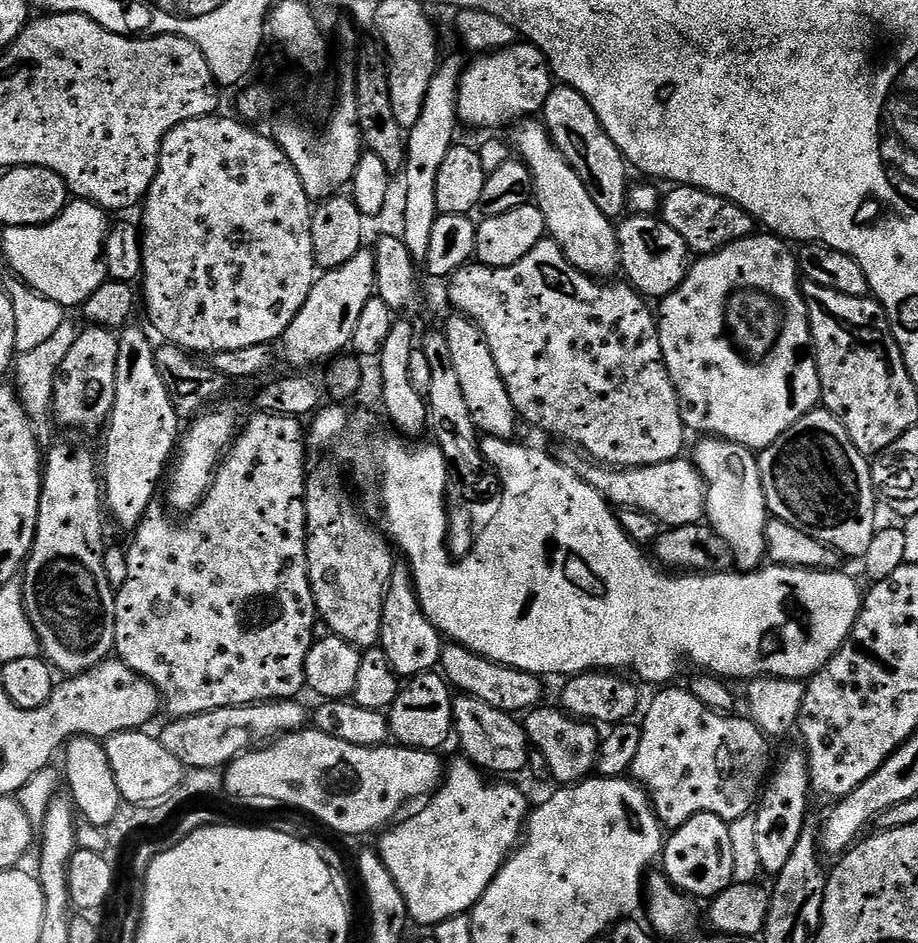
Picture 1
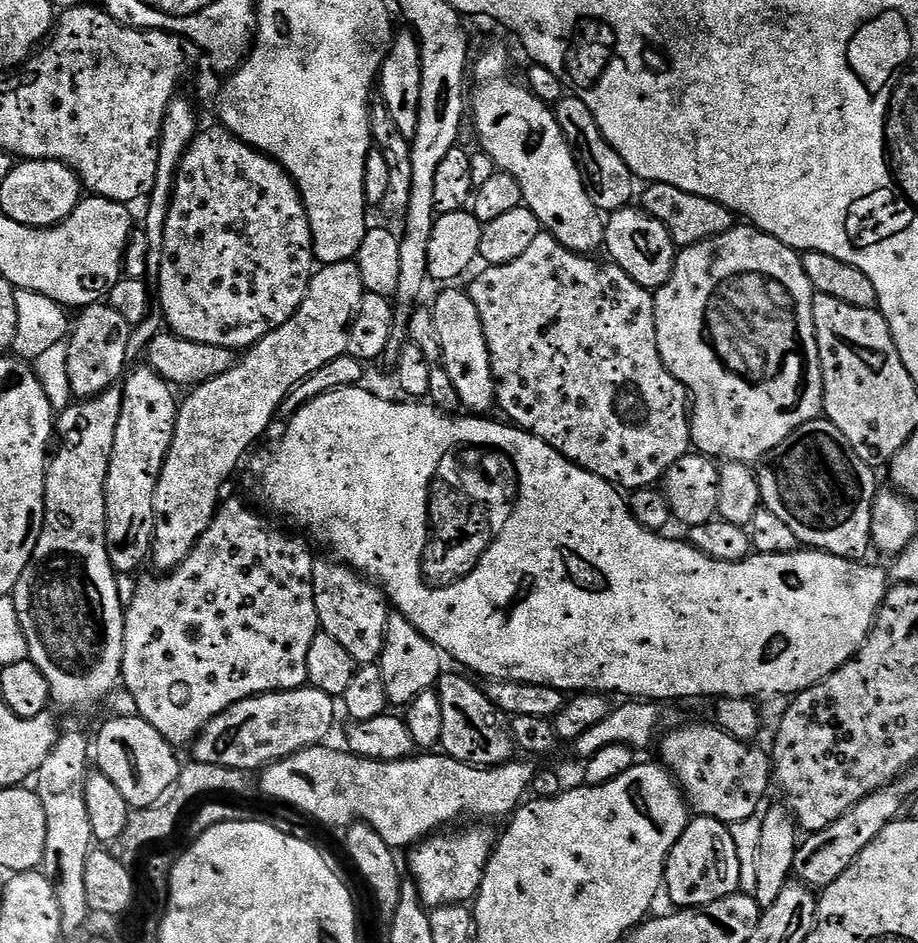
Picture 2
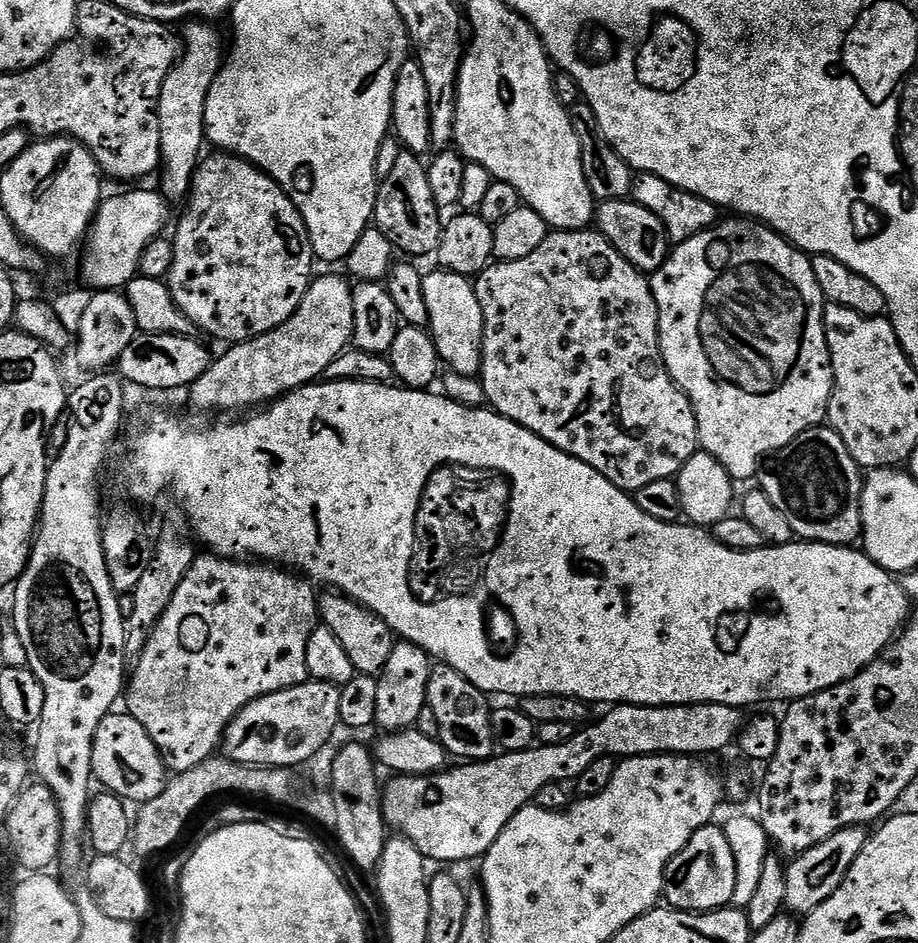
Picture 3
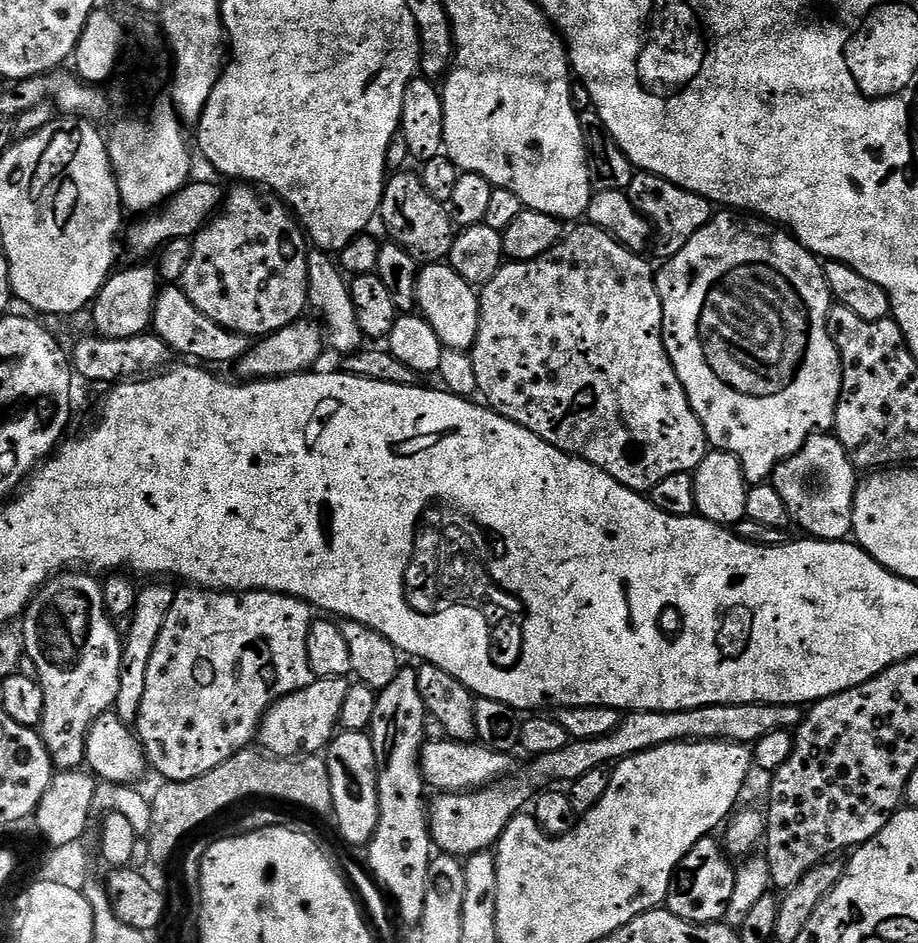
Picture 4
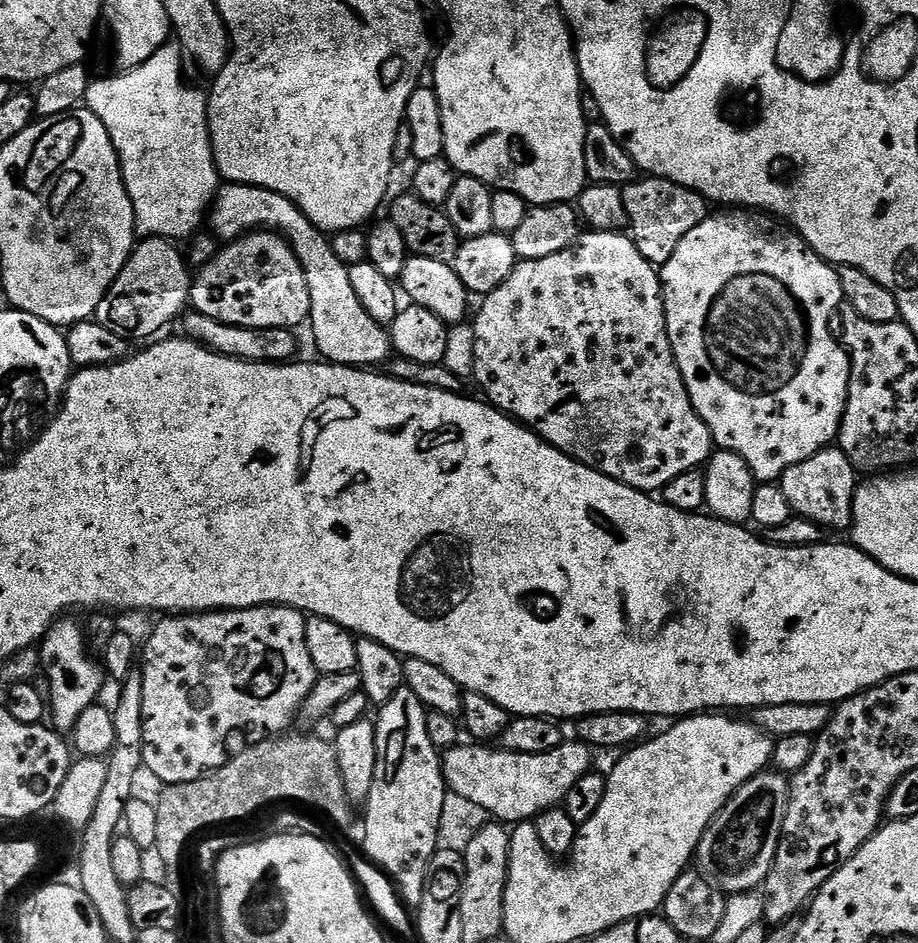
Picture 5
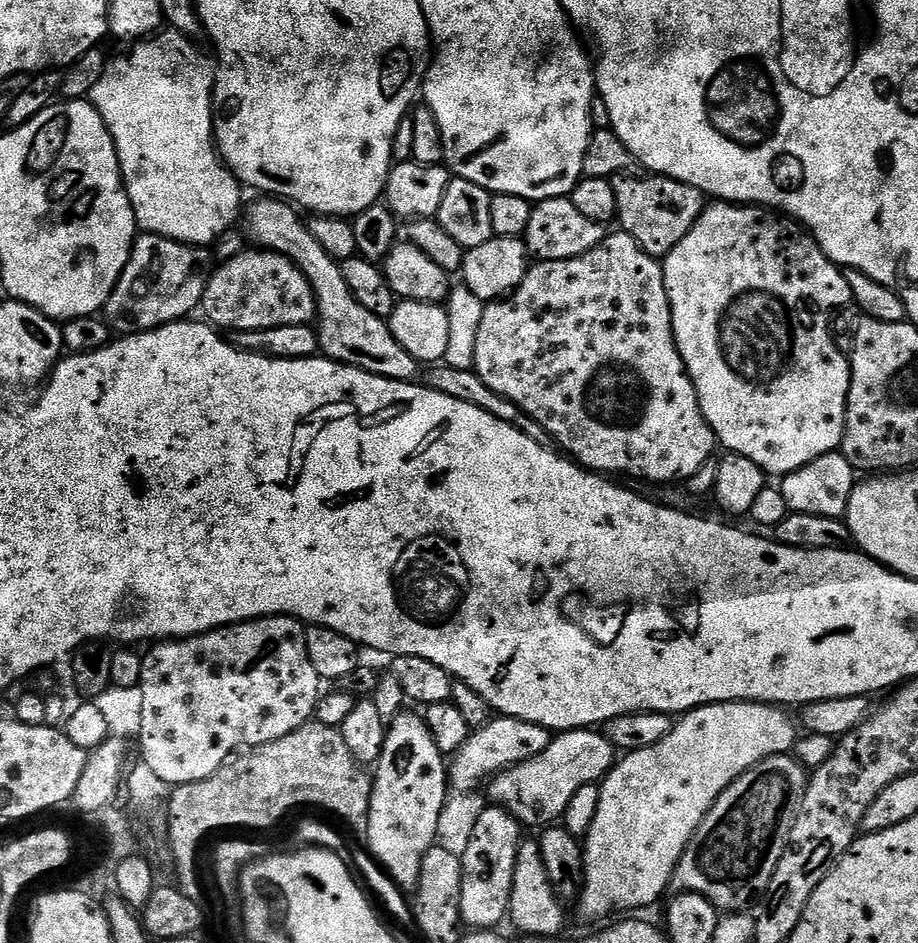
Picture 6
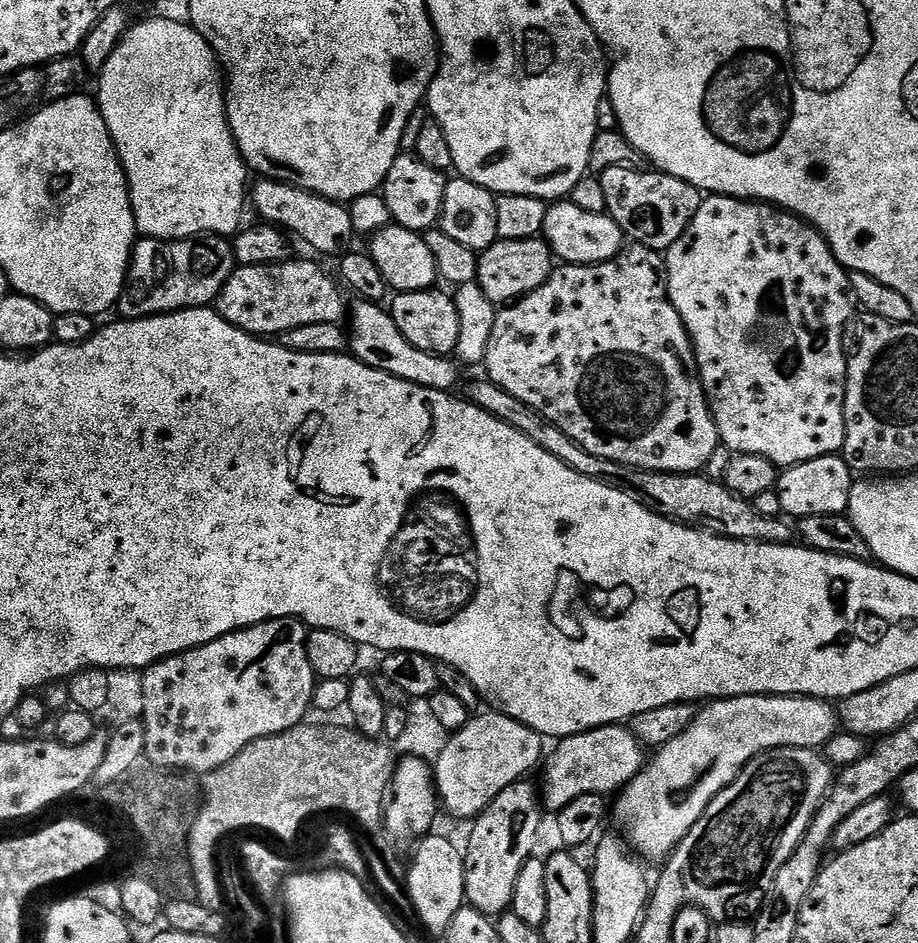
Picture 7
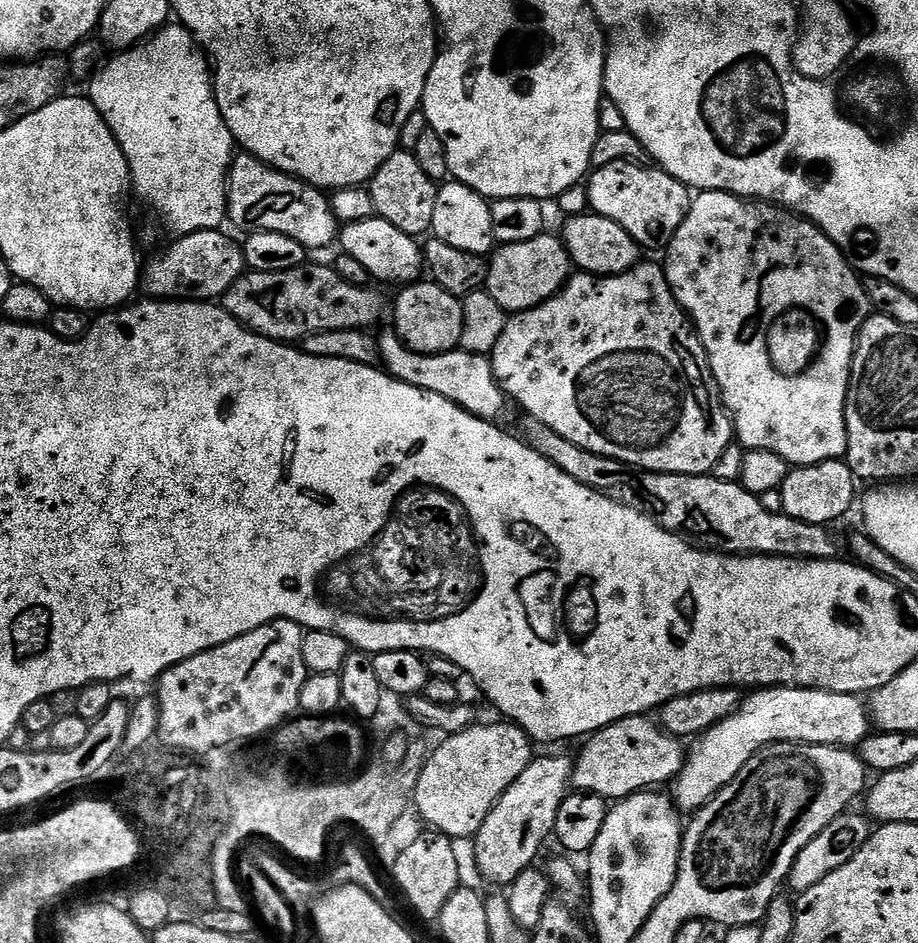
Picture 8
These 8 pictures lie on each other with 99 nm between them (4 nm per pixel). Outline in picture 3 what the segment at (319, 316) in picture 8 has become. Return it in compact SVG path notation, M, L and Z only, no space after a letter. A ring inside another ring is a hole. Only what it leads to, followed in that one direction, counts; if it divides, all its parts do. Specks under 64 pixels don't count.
M221 151L212 155L216 156L208 154L201 159L183 205L184 213L176 224L176 236L171 237L174 262L166 283L178 310L190 318L193 329L201 328L206 335L234 345L258 338L292 317L314 279L314 257L302 214L278 182L240 156Z

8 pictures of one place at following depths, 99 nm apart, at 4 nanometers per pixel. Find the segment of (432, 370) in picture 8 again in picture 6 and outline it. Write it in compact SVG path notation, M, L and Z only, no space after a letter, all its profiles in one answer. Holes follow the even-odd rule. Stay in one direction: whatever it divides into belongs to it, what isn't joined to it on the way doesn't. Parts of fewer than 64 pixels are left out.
M279 198L256 199L260 200L243 209L243 231L251 243L252 240L256 243L253 245L257 249L276 252L294 262L294 266L302 270L302 274L311 282L316 295L320 352L327 359L349 364L352 368L361 368L375 376L415 381L418 361L406 354L406 350L402 350L381 317L370 314L370 310L366 310L366 306L362 306L356 301L354 294L350 294L350 286L346 286L346 278L342 278L339 263L330 258L326 250L322 250L318 238L314 238L309 230L305 217L289 201Z

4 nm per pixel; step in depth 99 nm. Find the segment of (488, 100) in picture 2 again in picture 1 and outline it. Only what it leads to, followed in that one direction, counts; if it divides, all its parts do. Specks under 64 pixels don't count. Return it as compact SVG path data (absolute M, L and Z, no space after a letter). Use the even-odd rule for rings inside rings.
M528 118L520 126L516 132L516 148L520 151L517 153L532 175L534 203L542 210L547 235L556 241L578 270L593 278L611 277L608 275L617 271L620 262L613 221L594 206L594 198L590 198L582 178L578 178L566 158L562 158L543 123Z

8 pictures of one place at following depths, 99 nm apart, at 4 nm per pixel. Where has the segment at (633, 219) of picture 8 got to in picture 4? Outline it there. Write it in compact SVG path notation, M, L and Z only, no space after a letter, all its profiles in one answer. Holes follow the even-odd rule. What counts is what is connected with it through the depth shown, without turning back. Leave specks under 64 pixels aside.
M637 171L626 191L632 205L652 226L654 239L650 245L650 252L653 252L660 262L678 254L678 250L682 250L682 246L686 246L686 242L690 242L690 238L694 238L694 234L702 230L702 226L710 223L714 215L714 206L706 198L682 186L674 186L674 182L649 172Z

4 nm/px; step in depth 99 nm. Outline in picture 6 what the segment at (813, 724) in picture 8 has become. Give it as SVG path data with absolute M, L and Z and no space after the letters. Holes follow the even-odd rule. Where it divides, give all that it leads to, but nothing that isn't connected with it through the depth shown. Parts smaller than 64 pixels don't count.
M742 700L707 704L683 713L662 742L654 742L654 746L646 746L646 750L621 755L600 784L598 814L594 814L594 822L582 840L584 890L578 907L588 916L608 916L615 908L624 914L627 908L650 907L664 891L669 891L672 875L680 865L686 846L716 799L758 762L793 751L798 724L784 712L787 711L775 704Z

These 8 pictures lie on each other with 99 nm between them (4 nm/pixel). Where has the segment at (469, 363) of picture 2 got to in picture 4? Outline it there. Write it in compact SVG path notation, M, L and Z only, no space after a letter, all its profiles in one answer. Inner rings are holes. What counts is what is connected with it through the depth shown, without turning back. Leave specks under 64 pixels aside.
M447 262L426 264L421 267L416 287L416 308L438 334L445 349L454 352L468 352L478 338L480 325L480 297L477 289L466 282Z

